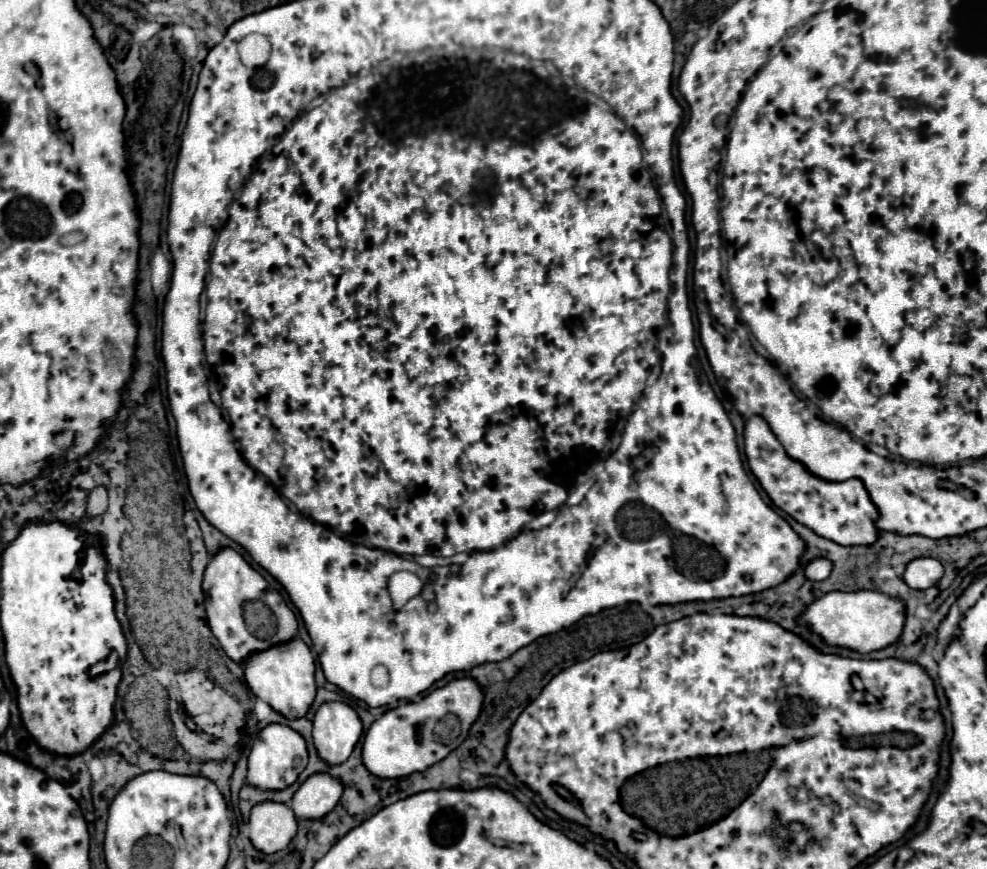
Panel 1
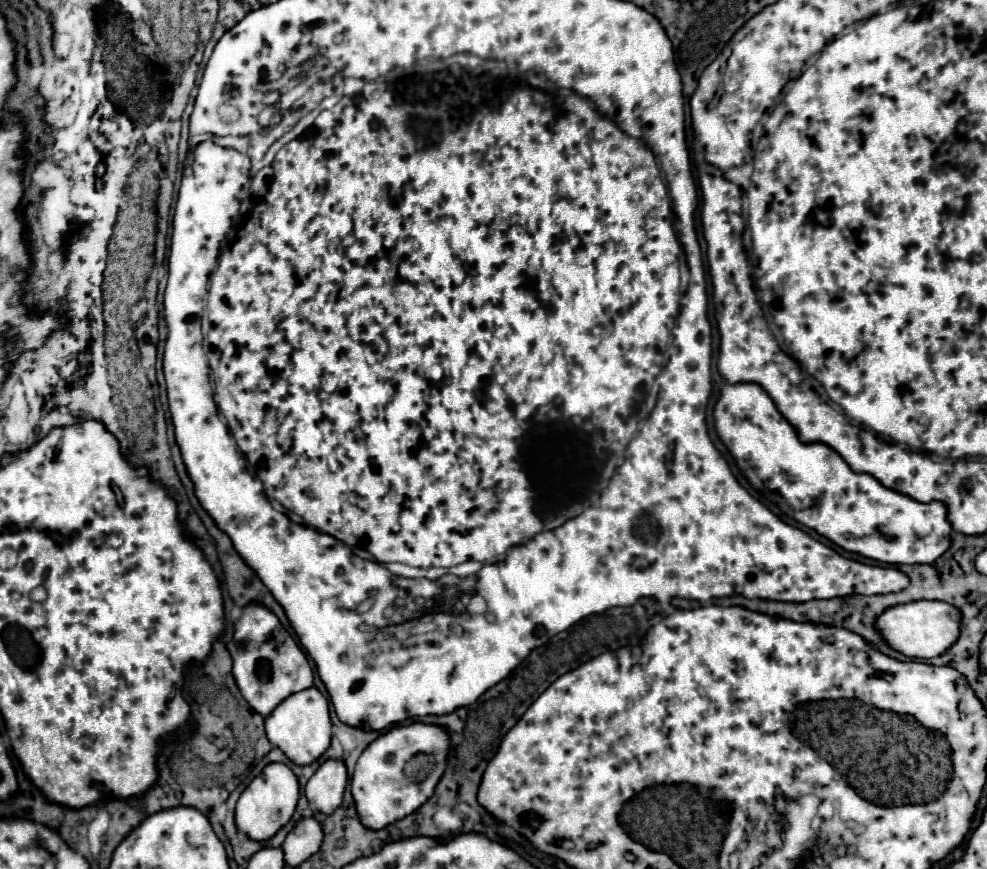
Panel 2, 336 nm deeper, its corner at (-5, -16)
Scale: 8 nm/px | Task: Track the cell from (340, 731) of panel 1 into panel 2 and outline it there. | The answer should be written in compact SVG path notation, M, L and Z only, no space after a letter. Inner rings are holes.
M327 760L309 778L305 786L305 796L323 814L331 814L343 800L347 786L347 768L343 760Z

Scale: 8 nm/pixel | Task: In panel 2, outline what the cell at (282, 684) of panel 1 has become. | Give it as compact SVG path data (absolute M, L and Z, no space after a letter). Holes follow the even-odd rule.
M315 686L305 688L303 692L295 692L287 700L283 700L271 712L271 716L265 718L265 730L267 730L269 742L273 746L279 746L287 754L289 760L301 766L311 764L329 748L329 742L331 742L329 704Z

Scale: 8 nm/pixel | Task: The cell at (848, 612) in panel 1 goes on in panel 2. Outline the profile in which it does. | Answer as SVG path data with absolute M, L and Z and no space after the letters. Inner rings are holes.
M919 600L897 604L895 608L887 608L879 620L875 620L875 628L883 632L887 644L909 658L933 658L941 656L959 636L959 622L961 614L955 606L939 600Z

